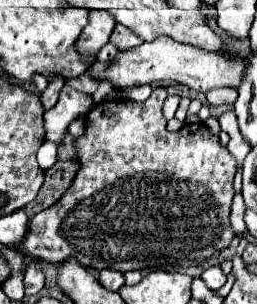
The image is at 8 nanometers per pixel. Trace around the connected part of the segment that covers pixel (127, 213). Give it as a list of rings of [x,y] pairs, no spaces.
[[[157,87],[143,103],[105,101],[95,105],[85,121],[87,133],[77,139],[81,163],[77,177],[53,207],[29,219],[29,231],[21,241],[21,247],[17,247],[23,255],[23,271],[29,261],[37,259],[53,265],[75,259],[87,269],[127,273],[167,263],[209,259],[231,245],[235,231],[229,223],[229,211],[235,195],[233,177],[237,173],[237,161],[229,149],[219,143],[219,137],[209,133],[205,123],[189,123],[179,131],[169,133],[161,113],[165,97],[167,91]]]

